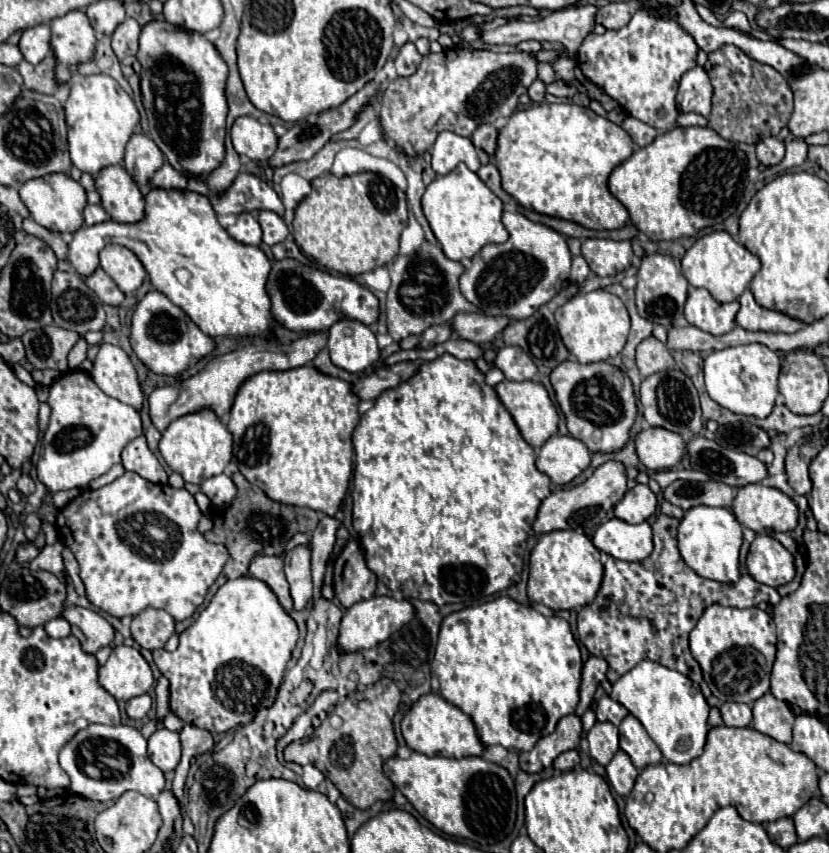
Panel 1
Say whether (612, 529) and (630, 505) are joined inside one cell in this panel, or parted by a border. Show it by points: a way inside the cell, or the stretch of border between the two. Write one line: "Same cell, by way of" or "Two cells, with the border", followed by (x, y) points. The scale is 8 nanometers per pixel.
Two cells, with the border (612, 515), (614, 517), (620, 518), (621, 520), (625, 520), (625, 522), (628, 522), (629, 524), (641, 524), (641, 522), (647, 521)

